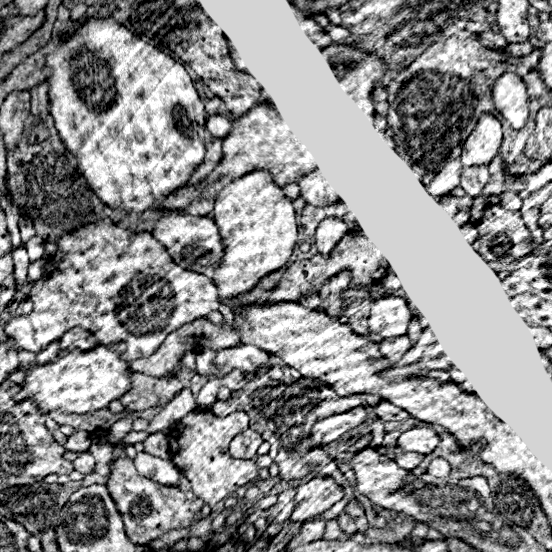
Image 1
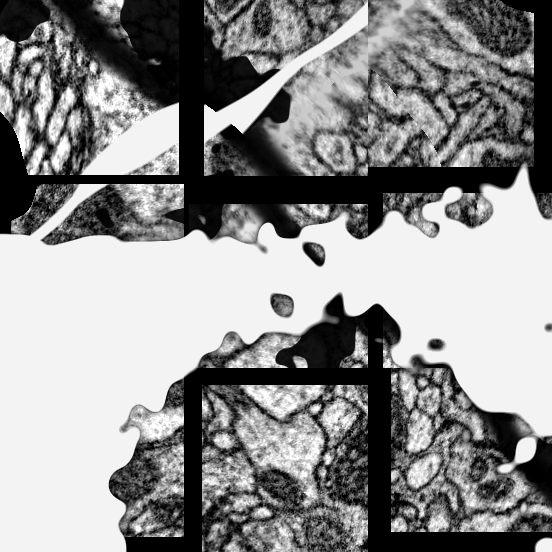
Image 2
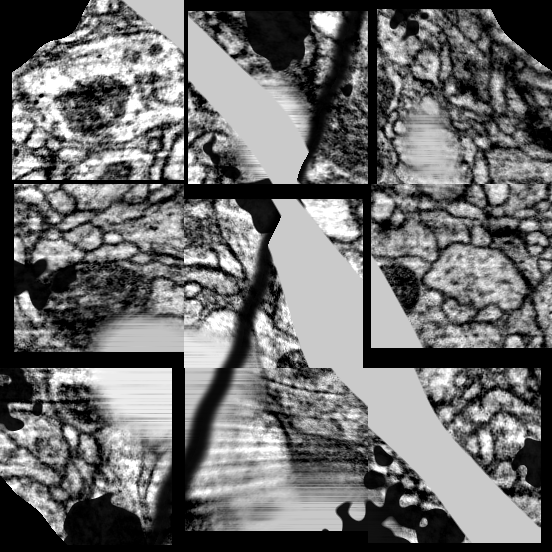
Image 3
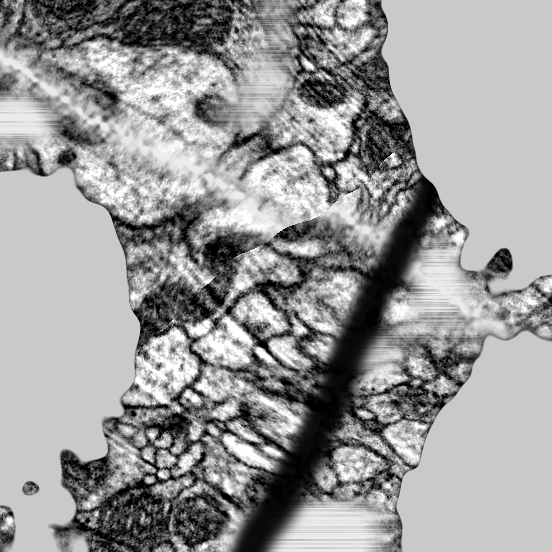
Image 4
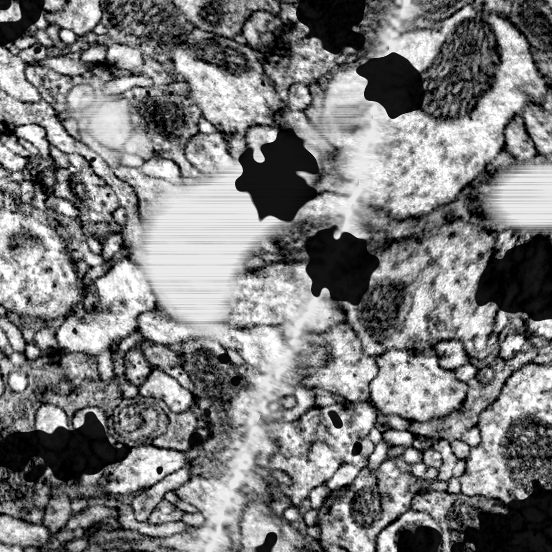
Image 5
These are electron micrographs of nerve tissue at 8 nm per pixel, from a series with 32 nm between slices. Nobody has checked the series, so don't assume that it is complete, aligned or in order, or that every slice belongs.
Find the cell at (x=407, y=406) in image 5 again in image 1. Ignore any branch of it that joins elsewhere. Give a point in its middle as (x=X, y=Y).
(x=82, y=381)

